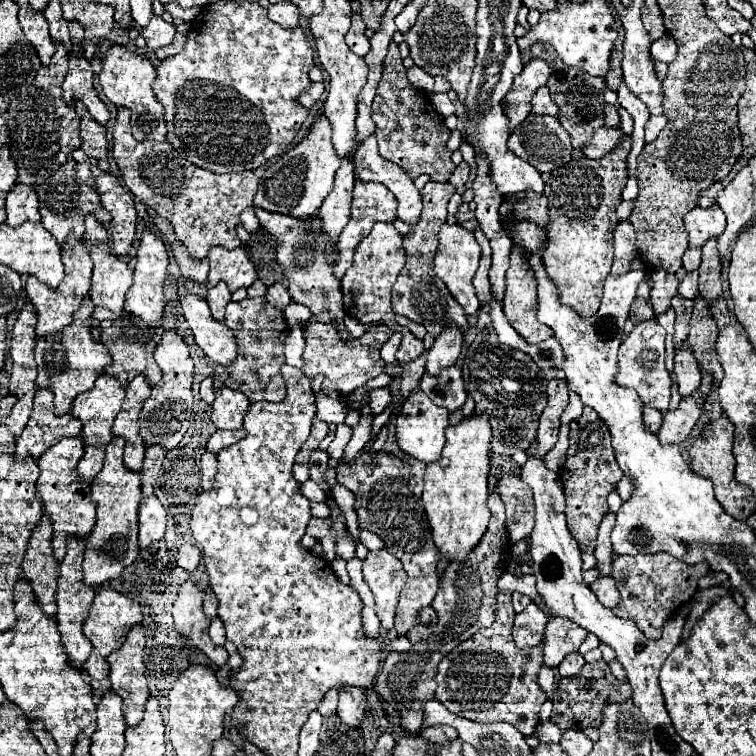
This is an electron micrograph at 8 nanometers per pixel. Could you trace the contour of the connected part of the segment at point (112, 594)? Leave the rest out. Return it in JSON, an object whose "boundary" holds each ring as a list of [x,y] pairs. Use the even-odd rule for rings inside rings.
{"boundary":[[[103,585],[95,599],[93,605],[89,609],[89,617],[83,625],[83,633],[89,637],[89,641],[93,643],[93,653],[89,655],[89,659],[85,661],[83,669],[93,677],[93,679],[105,679],[109,675],[109,665],[107,665],[107,655],[113,653],[121,643],[119,643],[119,635],[121,633],[129,633],[133,625],[139,625],[143,621],[143,611],[141,605],[135,599],[129,599],[127,595],[111,589],[109,585]]]}

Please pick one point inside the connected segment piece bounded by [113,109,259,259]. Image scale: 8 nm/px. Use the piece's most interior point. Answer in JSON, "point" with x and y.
{"point":[204,208]}

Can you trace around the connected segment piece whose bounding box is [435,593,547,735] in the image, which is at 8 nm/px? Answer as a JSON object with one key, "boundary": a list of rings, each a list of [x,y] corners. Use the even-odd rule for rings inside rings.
{"boundary":[[[499,593],[497,595],[497,611],[495,611],[495,623],[467,641],[463,641],[453,653],[443,657],[439,663],[435,681],[437,681],[437,693],[435,699],[441,701],[451,713],[477,721],[477,723],[511,723],[515,725],[521,733],[533,735],[535,727],[539,723],[539,709],[545,703],[547,695],[537,687],[537,675],[543,665],[543,649],[541,647],[531,647],[531,649],[519,649],[513,641],[513,621],[515,621],[515,611],[511,605],[511,593]]]}

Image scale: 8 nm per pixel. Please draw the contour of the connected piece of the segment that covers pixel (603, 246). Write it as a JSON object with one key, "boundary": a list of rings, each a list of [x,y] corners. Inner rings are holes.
{"boundary":[[[623,137],[621,143],[601,159],[571,159],[567,165],[555,169],[545,177],[545,195],[549,199],[551,211],[551,225],[547,233],[547,249],[543,253],[543,265],[551,281],[555,281],[559,301],[563,305],[573,307],[583,319],[593,317],[597,313],[601,295],[603,295],[603,281],[613,265],[613,229],[617,225],[615,209],[621,203],[621,191],[627,183],[627,153],[631,149],[631,139]]]}

